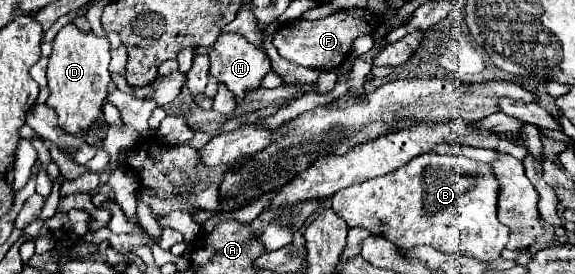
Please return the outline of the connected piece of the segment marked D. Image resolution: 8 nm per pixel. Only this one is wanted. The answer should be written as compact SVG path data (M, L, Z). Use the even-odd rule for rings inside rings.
M69 22L57 34L53 42L53 52L49 56L49 100L47 104L55 108L59 128L73 136L85 136L85 132L97 124L101 116L103 102L107 98L107 86L111 82L109 74L109 40L97 38L93 32L81 32L73 22Z

